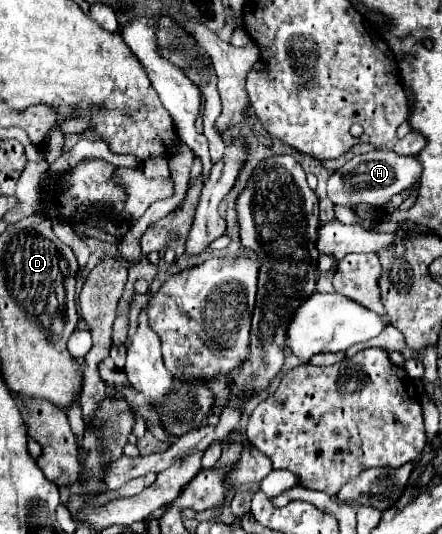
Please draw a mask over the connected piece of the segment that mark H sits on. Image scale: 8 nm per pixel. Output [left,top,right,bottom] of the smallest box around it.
[327,150,421,208]

